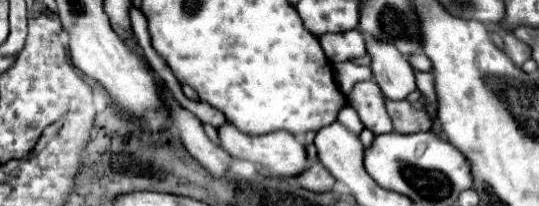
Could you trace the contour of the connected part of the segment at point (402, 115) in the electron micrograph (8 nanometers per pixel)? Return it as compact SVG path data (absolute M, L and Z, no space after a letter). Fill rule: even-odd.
M384 98L386 110L394 122L394 132L398 134L412 134L412 132L428 132L432 126L432 120L424 110L414 110L410 102L388 102ZM392 106L392 108L388 108Z

